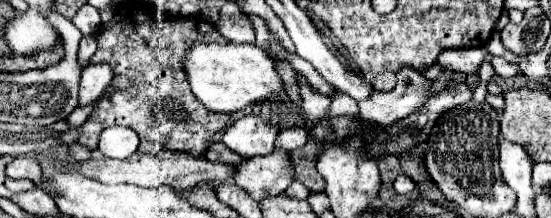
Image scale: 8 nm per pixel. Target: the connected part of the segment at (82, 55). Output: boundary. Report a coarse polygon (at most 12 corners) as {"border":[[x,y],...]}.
{"border":[[86,34],[80,40],[80,68],[96,52],[96,34]]}

